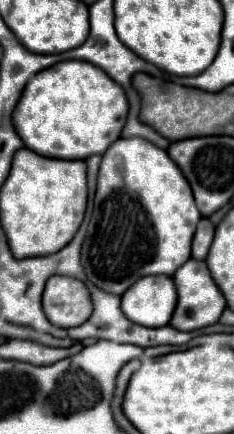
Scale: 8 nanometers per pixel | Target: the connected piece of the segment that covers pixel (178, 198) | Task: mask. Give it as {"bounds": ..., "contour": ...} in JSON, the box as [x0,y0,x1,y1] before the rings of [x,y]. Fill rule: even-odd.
{"bounds":[82,138,202,294],"contour":[[[142,138],[116,140],[102,156],[98,172],[98,190],[94,198],[94,214],[82,246],[82,266],[86,268],[88,282],[106,292],[124,294],[142,276],[172,276],[190,258],[192,238],[200,218],[202,214],[196,208],[192,188],[166,150]]]}

